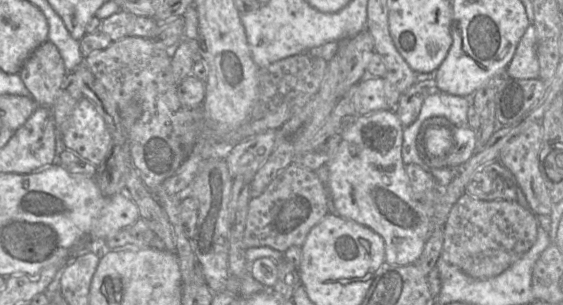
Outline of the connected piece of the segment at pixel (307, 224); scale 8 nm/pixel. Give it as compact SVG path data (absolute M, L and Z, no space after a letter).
M290 164L260 196L250 199L244 232L245 248L270 247L284 254L292 246L301 247L311 229L329 213L327 200L328 190L315 171Z

